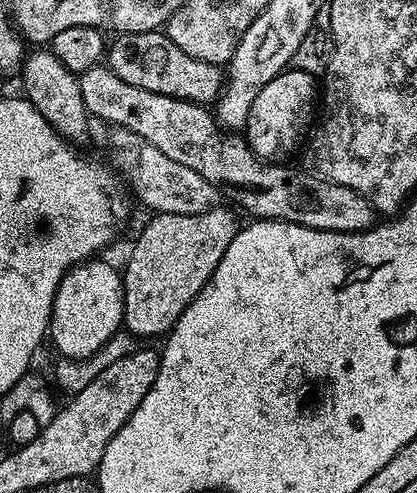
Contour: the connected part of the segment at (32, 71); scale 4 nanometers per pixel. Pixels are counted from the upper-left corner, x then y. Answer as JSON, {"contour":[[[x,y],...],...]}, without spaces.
{"contour":[[[32,49],[25,54],[22,66],[19,68],[18,76],[24,82],[23,98],[46,117],[46,121],[63,139],[76,141],[88,131],[90,116],[86,105],[82,101],[82,89],[78,76],[66,69],[62,61],[58,61],[56,54],[50,49]]]}

